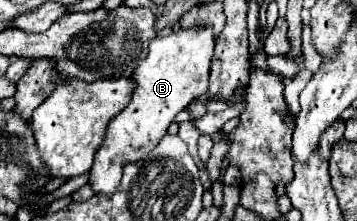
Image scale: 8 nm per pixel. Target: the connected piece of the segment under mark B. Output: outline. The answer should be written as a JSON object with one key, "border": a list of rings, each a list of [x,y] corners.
{"border":[[[211,28],[177,30],[165,38],[155,38],[149,44],[149,54],[133,72],[135,90],[129,104],[107,124],[105,138],[95,152],[95,164],[89,170],[89,186],[95,196],[111,196],[123,176],[123,166],[143,160],[167,134],[175,116],[193,102],[195,96],[205,94],[209,86],[209,66],[213,58]]]}

